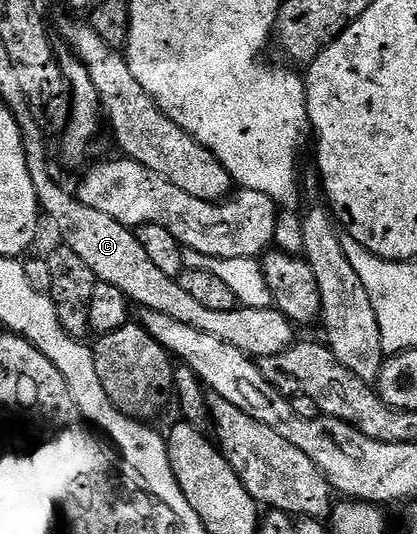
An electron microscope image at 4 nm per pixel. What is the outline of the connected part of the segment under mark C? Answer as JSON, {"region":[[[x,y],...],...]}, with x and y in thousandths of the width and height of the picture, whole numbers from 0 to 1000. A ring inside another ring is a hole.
{"region":[[[96,279],[82,287],[70,320],[103,404],[113,412],[118,406],[134,419],[134,429],[153,449],[146,453],[177,470],[185,489],[206,493],[211,511],[223,521],[283,537],[283,545],[300,549],[319,573],[408,590],[408,597],[427,597],[427,605],[446,605],[446,612],[465,612],[472,620],[489,620],[494,627],[513,627],[513,635],[532,635],[532,642],[552,650],[571,650],[571,657],[592,661],[607,672],[667,665],[712,637],[712,618],[703,603],[657,575],[568,575],[552,582],[504,582],[504,575],[484,575],[475,560],[460,558],[448,545],[436,545],[424,521],[388,515],[388,507],[379,507],[379,500],[360,493],[360,481],[350,478],[350,470],[341,470],[341,459],[331,455],[324,434],[309,423],[264,410],[264,403],[245,403],[245,395],[225,395],[225,388],[206,388],[206,380],[197,380],[175,363],[170,369],[115,326],[110,281]]]}

